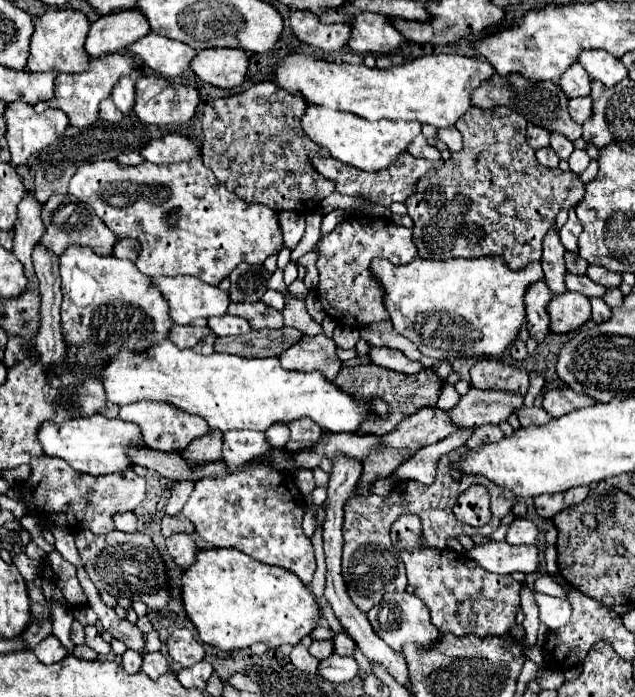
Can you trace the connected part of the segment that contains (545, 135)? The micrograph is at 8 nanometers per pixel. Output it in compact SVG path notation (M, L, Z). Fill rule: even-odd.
M528 124L526 138L528 138L528 144L530 144L534 150L546 148L546 146L550 144L550 132L548 132L548 130L544 130L544 128L532 126L532 124Z

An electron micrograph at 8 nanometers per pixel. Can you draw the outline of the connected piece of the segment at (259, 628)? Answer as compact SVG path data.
M210 548L202 550L196 556L198 560L182 576L182 600L188 618L200 632L202 642L218 650L240 650L256 642L266 644L268 648L278 648L282 644L300 644L302 638L310 636L322 618L318 598L308 590L298 576L286 572L278 566L262 564L240 550L230 548Z

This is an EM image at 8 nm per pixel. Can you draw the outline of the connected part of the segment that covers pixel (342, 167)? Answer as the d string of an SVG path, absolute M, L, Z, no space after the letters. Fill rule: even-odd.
M404 152L402 156L398 156L398 160L394 164L390 164L386 170L378 170L378 172L364 172L364 170L358 170L354 166L348 166L348 164L342 164L340 160L332 160L332 158L314 158L312 160L312 166L322 172L322 176L326 176L328 180L334 180L336 182L336 192L340 194L348 194L348 196L358 196L358 198L366 198L374 204L380 204L380 206L390 206L392 202L406 202L412 194L414 194L414 188L418 184L418 180L434 170L434 168L440 168L444 164L444 160L440 158L436 162L430 162L430 160L420 160L420 158L414 158L412 154Z

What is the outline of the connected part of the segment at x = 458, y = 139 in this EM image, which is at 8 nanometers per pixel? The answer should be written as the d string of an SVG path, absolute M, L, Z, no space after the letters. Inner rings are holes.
M444 128L444 130L438 130L438 138L448 146L450 152L458 152L462 150L462 136L456 128Z

